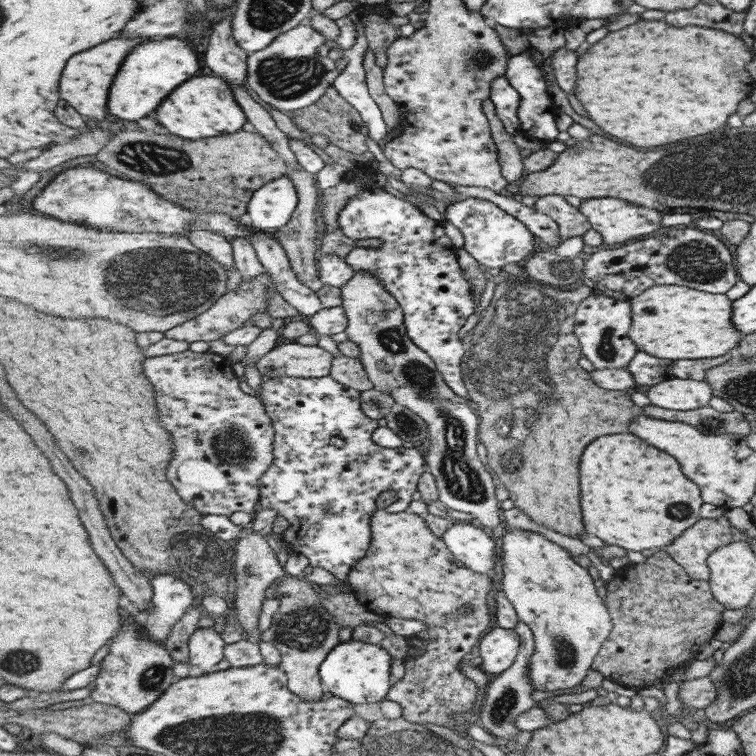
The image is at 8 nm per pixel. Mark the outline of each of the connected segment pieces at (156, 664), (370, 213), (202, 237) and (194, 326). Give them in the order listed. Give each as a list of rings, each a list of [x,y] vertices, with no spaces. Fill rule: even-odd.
[[[139,618],[129,626],[121,626],[119,634],[110,644],[110,651],[100,663],[102,672],[97,678],[95,688],[90,692],[93,701],[113,704],[130,715],[145,712],[151,704],[159,701],[165,690],[180,682],[173,674],[176,662],[163,643],[146,640],[140,632]]]
[[[373,187],[365,193],[359,194],[341,210],[339,214],[341,230],[349,238],[362,241],[363,238],[379,238],[381,246],[376,248],[355,246],[352,252],[346,257],[346,262],[357,272],[359,270],[377,273],[383,285],[397,297],[401,303],[405,315],[405,324],[408,335],[437,363],[443,377],[463,398],[469,399],[467,382],[463,374],[465,354],[467,354],[466,341],[459,338],[461,328],[467,324],[469,316],[476,312],[475,300],[471,285],[465,278],[457,262],[456,247],[452,238],[446,233],[443,223],[432,220],[426,216],[417,206],[406,202],[383,191],[381,188]]]
[[[209,230],[191,231],[189,238],[195,246],[213,256],[215,261],[228,269],[231,268],[234,261],[234,248],[229,239]]]
[[[269,271],[261,273],[255,279],[249,279],[249,282],[241,282],[235,291],[228,292],[221,297],[212,308],[207,309],[203,314],[199,314],[197,318],[188,320],[176,328],[169,329],[166,332],[167,338],[177,340],[185,340],[185,342],[213,342],[213,340],[222,340],[233,330],[239,330],[245,326],[245,322],[249,322],[255,314],[265,314],[269,308],[269,290],[273,294],[278,294],[277,287],[273,283],[273,277]]]

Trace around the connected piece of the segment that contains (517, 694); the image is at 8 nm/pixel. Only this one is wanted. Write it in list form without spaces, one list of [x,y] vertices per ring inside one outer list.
[[[520,620],[520,624],[515,629],[521,638],[520,653],[516,658],[515,664],[512,669],[507,670],[505,673],[498,675],[493,679],[490,684],[484,689],[483,707],[479,713],[479,723],[486,728],[486,730],[497,740],[500,745],[506,748],[508,743],[517,740],[517,736],[521,734],[519,727],[517,727],[517,716],[523,712],[533,708],[537,702],[533,698],[533,694],[537,692],[534,682],[530,678],[530,665],[532,662],[531,656],[535,654],[536,641],[532,629]]]

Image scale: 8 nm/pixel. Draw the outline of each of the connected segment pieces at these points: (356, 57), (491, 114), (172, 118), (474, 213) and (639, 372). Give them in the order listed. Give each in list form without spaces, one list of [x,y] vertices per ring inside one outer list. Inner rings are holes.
[[[358,8],[353,10],[351,14],[347,14],[347,16],[355,21],[357,31],[359,31],[359,38],[357,38],[357,44],[355,44],[353,48],[347,49],[343,52],[347,59],[347,65],[341,71],[341,74],[335,78],[333,86],[339,91],[339,93],[341,93],[341,95],[343,95],[343,98],[347,99],[361,113],[363,121],[367,123],[367,127],[369,128],[370,137],[378,145],[381,145],[381,142],[389,142],[390,136],[388,136],[388,124],[383,117],[381,107],[379,107],[379,104],[377,104],[377,101],[373,99],[373,95],[370,93],[364,67],[365,53],[367,53],[367,49],[369,49],[367,38],[368,24],[365,23],[363,18],[361,18],[361,12]]]
[[[491,99],[483,102],[484,111],[488,114],[489,121],[492,123],[493,139],[496,140],[500,154],[500,164],[502,172],[508,183],[520,183],[527,175],[523,160],[521,160],[520,147],[514,141],[514,136],[505,129],[505,123],[497,115],[495,103]]]
[[[197,75],[177,87],[169,98],[165,98],[165,102],[157,108],[157,114],[151,118],[155,118],[174,136],[197,141],[242,131],[248,115],[237,102],[235,92],[225,78],[218,75]]]
[[[469,198],[461,202],[447,203],[444,218],[461,229],[466,238],[464,249],[484,271],[502,269],[509,264],[522,267],[542,247],[539,238],[521,219],[507,211],[503,212],[497,203],[493,204],[489,200]]]
[[[645,351],[636,354],[628,369],[638,385],[655,386],[672,377],[673,362],[653,356]]]

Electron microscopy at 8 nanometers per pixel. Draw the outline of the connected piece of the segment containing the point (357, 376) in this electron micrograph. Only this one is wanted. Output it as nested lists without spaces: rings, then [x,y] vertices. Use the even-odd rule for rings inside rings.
[[[345,355],[335,358],[330,375],[346,387],[353,387],[361,392],[374,388],[373,381],[369,378],[368,371],[360,358]]]

